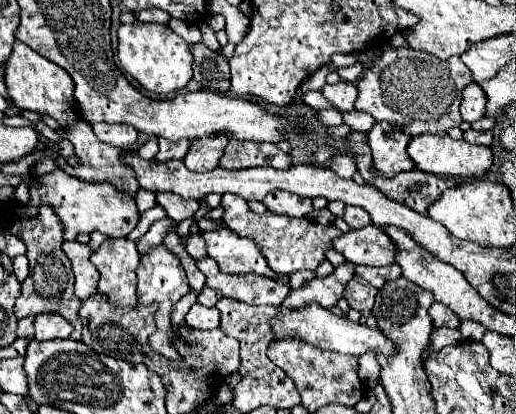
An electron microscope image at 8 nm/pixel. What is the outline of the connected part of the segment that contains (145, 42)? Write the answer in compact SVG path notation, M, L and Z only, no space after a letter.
M122 24L118 28L118 58L122 68L138 80L138 84L154 94L172 94L192 80L192 54L188 42L162 24Z

